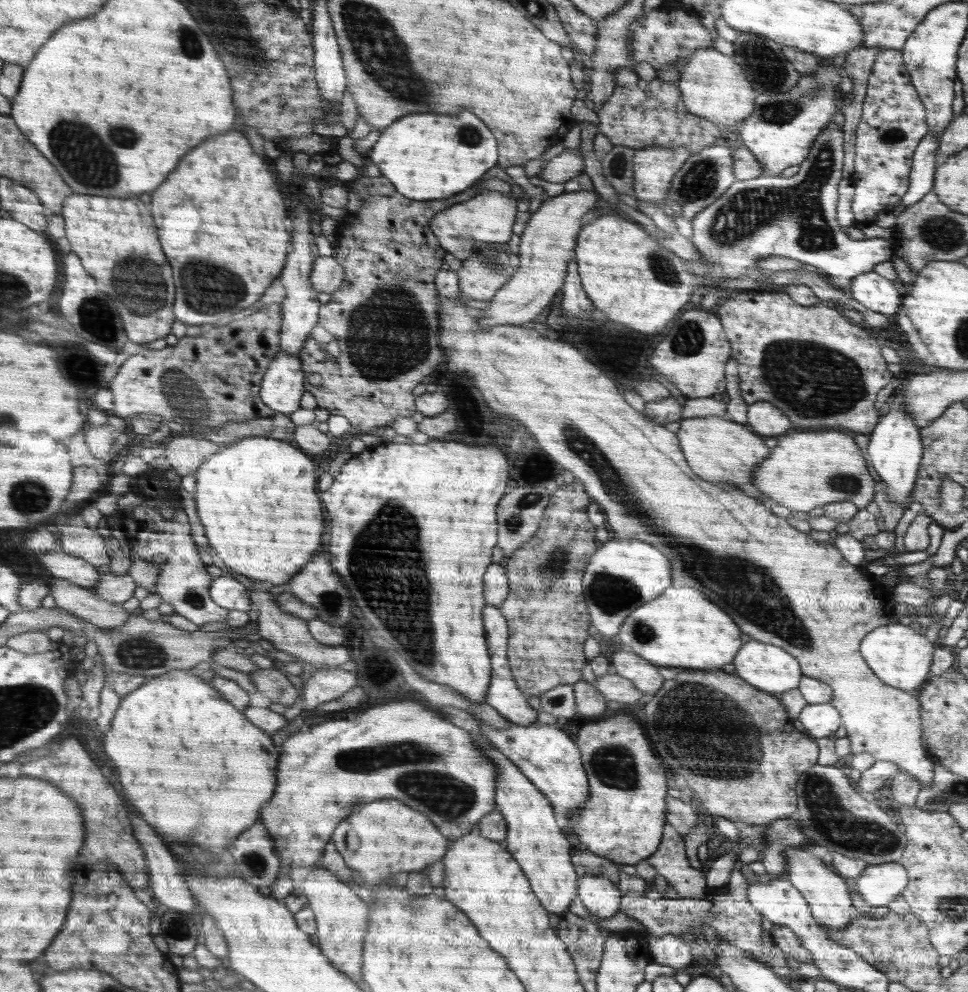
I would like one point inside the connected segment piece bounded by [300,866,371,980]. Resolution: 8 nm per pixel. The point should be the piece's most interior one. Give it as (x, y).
(340, 915)

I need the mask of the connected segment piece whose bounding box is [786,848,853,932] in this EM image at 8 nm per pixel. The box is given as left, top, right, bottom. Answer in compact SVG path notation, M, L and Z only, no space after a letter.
M788 850L786 852L786 878L791 881L794 888L799 889L809 902L814 920L830 930L844 930L852 922L852 902L850 902L850 892L844 884L844 878L840 874L832 874L828 866L820 862L809 850Z

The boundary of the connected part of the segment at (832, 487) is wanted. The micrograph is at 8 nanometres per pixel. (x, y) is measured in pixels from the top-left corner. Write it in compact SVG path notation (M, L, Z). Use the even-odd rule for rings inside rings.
M794 432L778 438L774 452L758 466L754 474L754 486L774 500L780 506L788 506L790 511L808 512L826 504L852 502L858 508L866 506L876 494L874 478L868 474L868 468L862 458L862 448L857 439L852 440L849 432Z

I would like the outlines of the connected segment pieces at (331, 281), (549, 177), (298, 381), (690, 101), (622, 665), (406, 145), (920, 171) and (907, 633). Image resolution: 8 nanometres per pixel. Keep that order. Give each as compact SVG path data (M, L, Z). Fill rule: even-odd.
M332 255L319 256L314 262L309 279L316 292L330 294L345 282L345 268Z
M581 148L578 150L564 149L558 156L553 157L542 169L542 180L546 182L565 183L571 178L584 172L584 156Z
M280 350L264 371L261 399L274 412L290 416L301 407L307 377L301 357Z
M700 48L690 58L686 58L680 65L677 85L681 89L683 102L691 113L706 117L727 132L736 130L756 110L754 92L748 84L744 70L732 58L728 58L728 55L724 56L714 48Z
M624 649L614 653L610 662L616 674L630 680L639 692L646 695L655 695L665 684L665 677L661 675L660 668L642 660L641 656L630 650Z
M462 110L454 116L448 114L412 114L398 120L398 124L390 124L380 133L380 137L372 150L365 156L367 162L374 162L380 169L381 175L392 182L402 196L411 200L436 200L436 198L448 198L456 192L466 190L472 182L476 182L484 172L488 172L492 166L496 166L496 160L500 158L496 146L496 138L490 134L490 130L484 126L480 118L476 118L472 112Z
M928 132L921 140L920 146L914 151L911 182L905 194L905 205L916 204L924 195L933 190L938 147L938 138L932 132Z
M895 622L886 626L878 627L878 630L870 632L866 640L862 640L862 656L868 665L877 673L886 685L899 688L902 691L912 694L912 690L920 688L924 680L928 678L930 662L932 660L932 642L920 636L918 632L910 630L910 625Z

